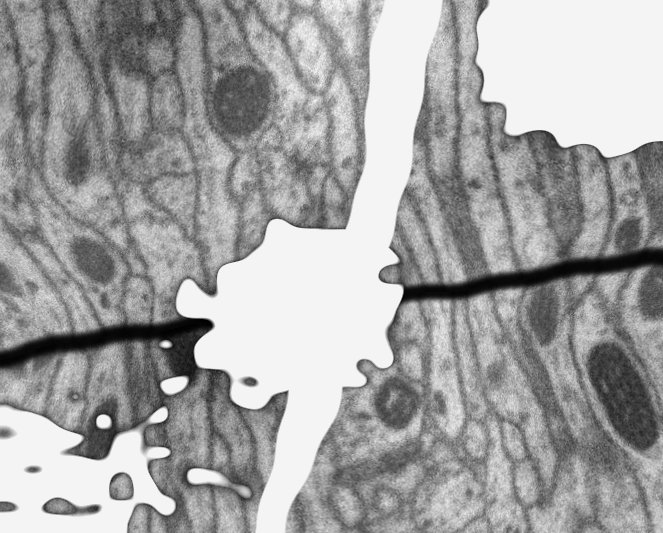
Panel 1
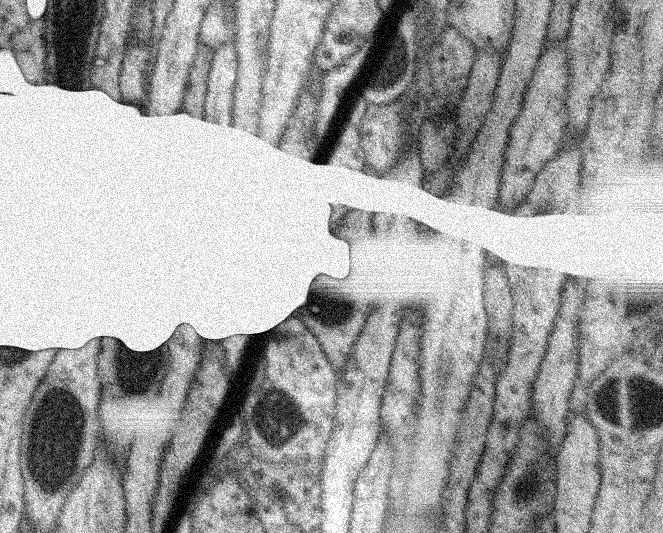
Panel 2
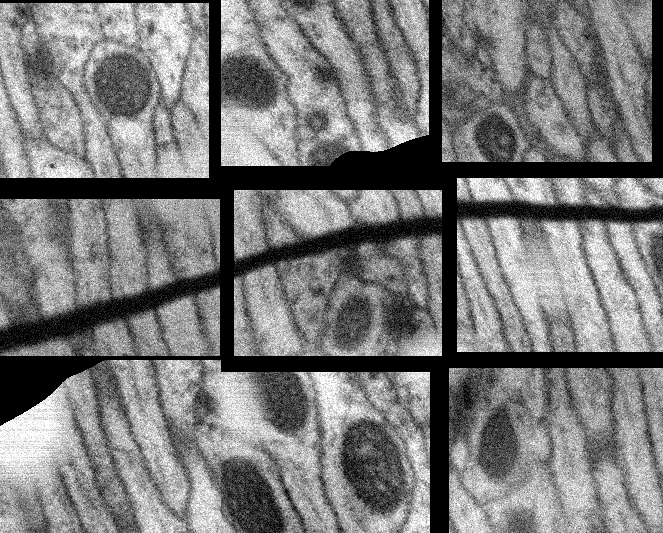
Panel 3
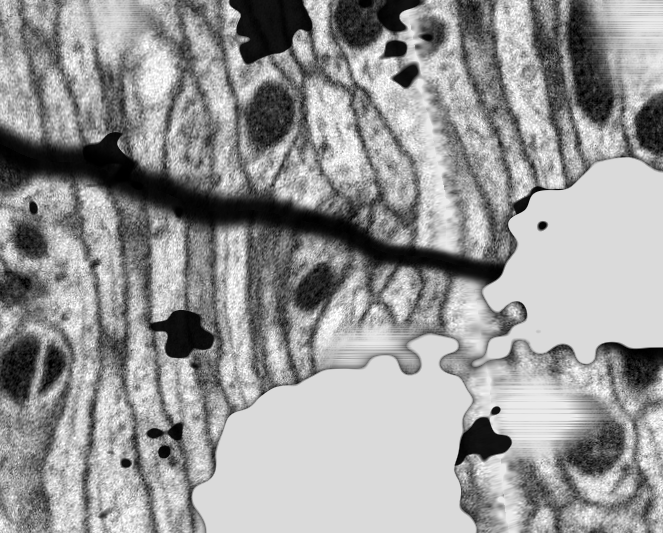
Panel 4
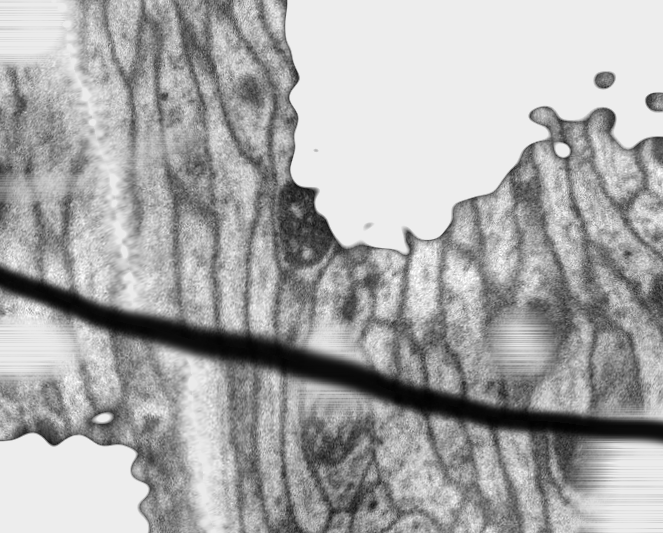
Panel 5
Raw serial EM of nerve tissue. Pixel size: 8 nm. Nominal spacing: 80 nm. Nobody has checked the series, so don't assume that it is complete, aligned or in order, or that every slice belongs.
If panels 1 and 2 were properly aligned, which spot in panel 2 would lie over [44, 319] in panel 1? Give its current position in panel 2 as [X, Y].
[610, 338]

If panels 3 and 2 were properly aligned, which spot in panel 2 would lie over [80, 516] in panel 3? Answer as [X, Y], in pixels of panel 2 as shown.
[463, 506]

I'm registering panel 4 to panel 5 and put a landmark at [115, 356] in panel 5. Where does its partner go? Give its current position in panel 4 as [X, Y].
[129, 361]

